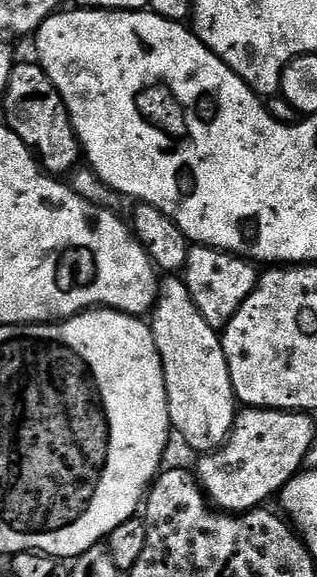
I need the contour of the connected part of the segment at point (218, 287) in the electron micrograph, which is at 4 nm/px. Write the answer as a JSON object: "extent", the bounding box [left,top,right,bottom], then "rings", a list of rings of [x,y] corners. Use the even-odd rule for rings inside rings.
{"extent":[181,244,261,331],"rings":[[[195,244],[191,246],[187,266],[181,272],[181,277],[189,288],[189,296],[193,296],[193,304],[197,304],[197,312],[205,316],[214,330],[222,331],[229,320],[233,320],[241,304],[245,304],[247,297],[254,292],[261,274],[248,259],[240,258],[238,254],[226,254],[224,250]]]}

